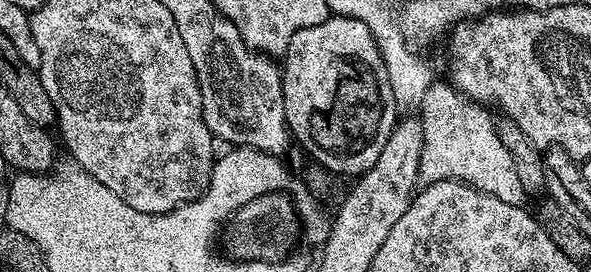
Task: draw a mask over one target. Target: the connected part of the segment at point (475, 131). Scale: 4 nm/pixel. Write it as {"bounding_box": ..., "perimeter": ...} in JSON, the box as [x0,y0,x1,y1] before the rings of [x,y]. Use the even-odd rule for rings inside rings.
{"bounding_box":[417,81,525,205],"perimeter":[[[442,81],[431,83],[417,109],[417,117],[423,123],[420,183],[430,184],[452,178],[489,196],[497,196],[497,200],[505,200],[505,204],[520,205],[525,198],[521,180],[513,168],[513,156],[509,156],[509,148],[497,140],[495,118],[487,111],[490,109],[466,98],[450,81]]]}

